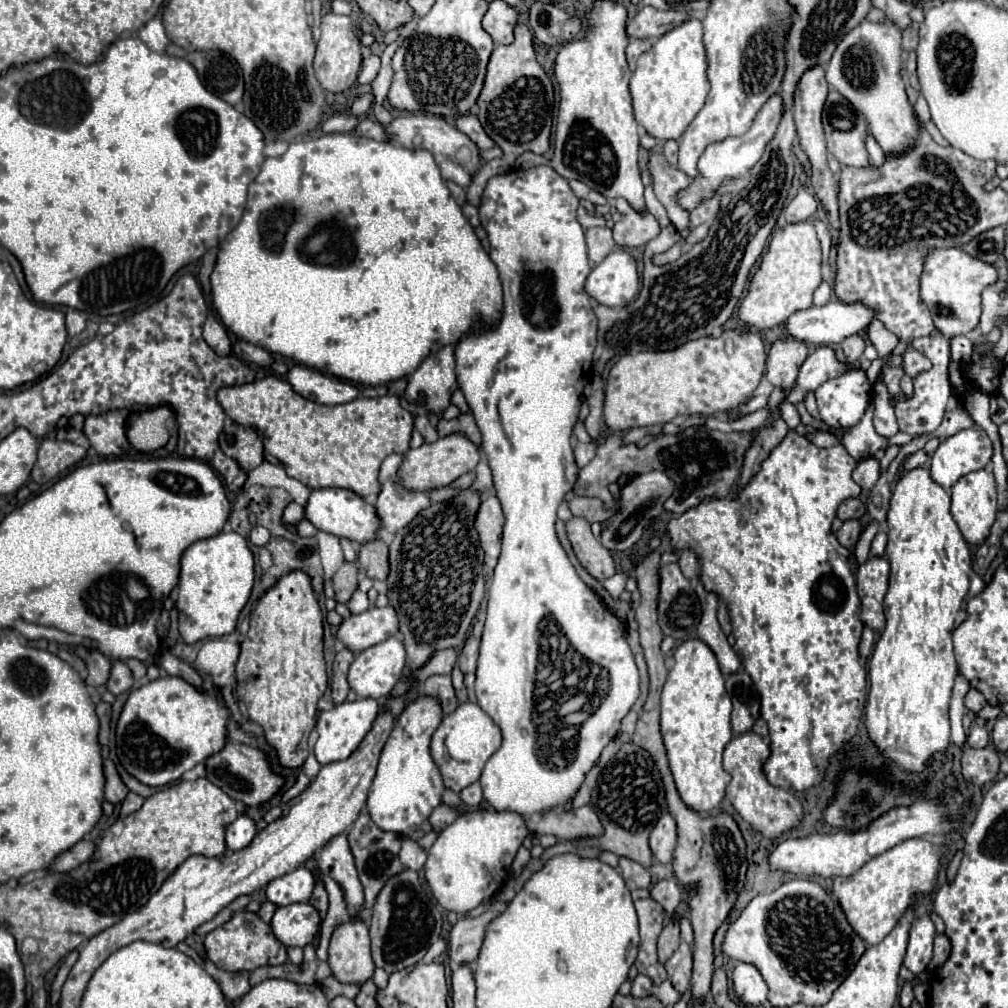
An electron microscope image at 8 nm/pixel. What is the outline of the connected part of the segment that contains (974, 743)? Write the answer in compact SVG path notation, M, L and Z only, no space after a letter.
M972 726L970 734L968 734L968 744L972 748L984 748L984 746L988 746L988 742L990 742L990 734L986 732L986 728Z

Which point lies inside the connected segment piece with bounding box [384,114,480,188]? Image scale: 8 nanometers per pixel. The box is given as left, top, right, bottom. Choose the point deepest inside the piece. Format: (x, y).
(457, 157)

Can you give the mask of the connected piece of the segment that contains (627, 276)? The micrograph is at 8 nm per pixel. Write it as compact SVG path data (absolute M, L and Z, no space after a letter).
M626 250L608 254L586 278L586 292L602 306L626 306L638 294L636 262Z

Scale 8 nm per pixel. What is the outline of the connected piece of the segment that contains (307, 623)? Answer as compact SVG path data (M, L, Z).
M290 572L280 578L258 602L250 630L240 642L240 658L236 662L236 694L244 702L254 724L262 726L266 742L276 750L282 768L300 768L308 758L308 736L316 724L318 700L328 688L326 664L322 656L322 610L312 592L310 578L304 572Z

